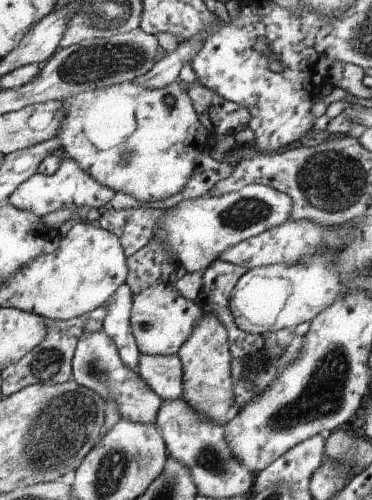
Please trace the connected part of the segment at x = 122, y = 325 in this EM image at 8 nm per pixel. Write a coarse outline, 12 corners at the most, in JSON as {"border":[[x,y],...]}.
{"border":[[127,281],[113,294],[104,320],[125,366],[140,373],[142,352],[131,322]]}

